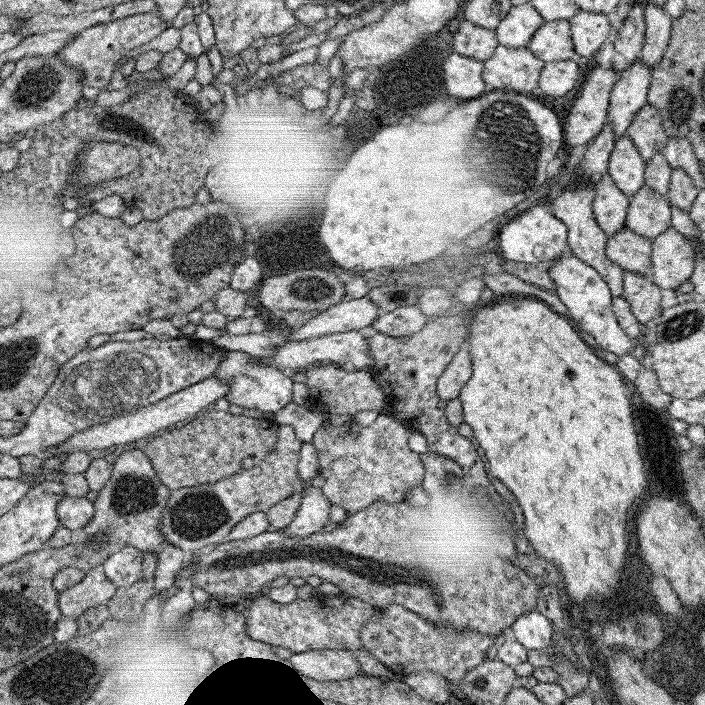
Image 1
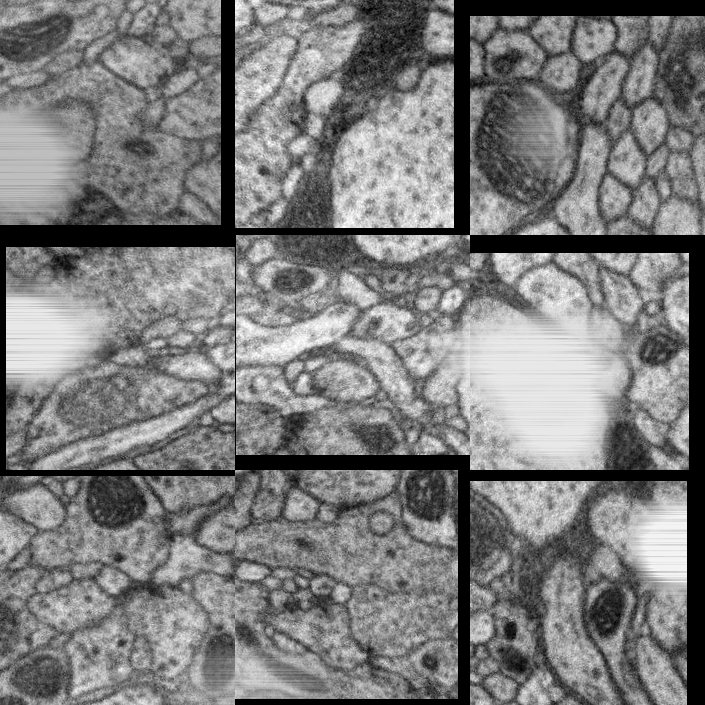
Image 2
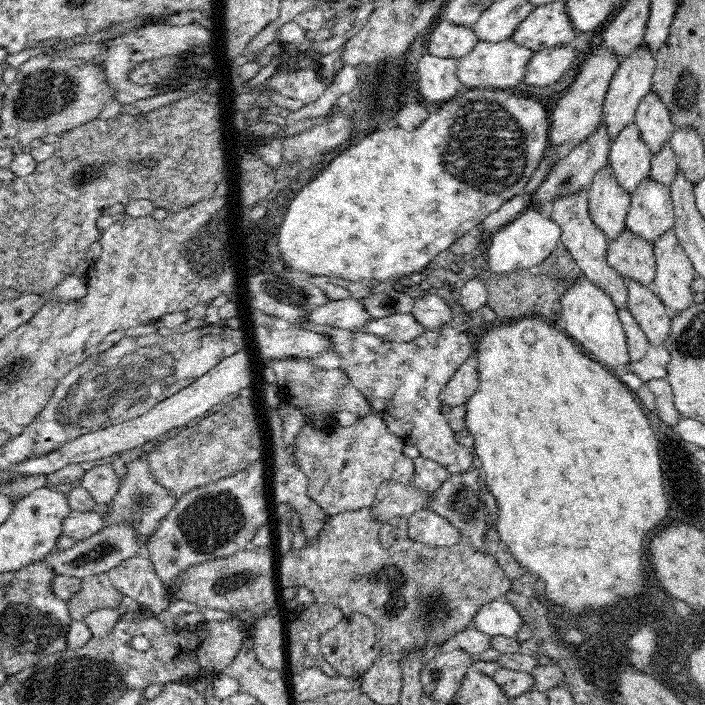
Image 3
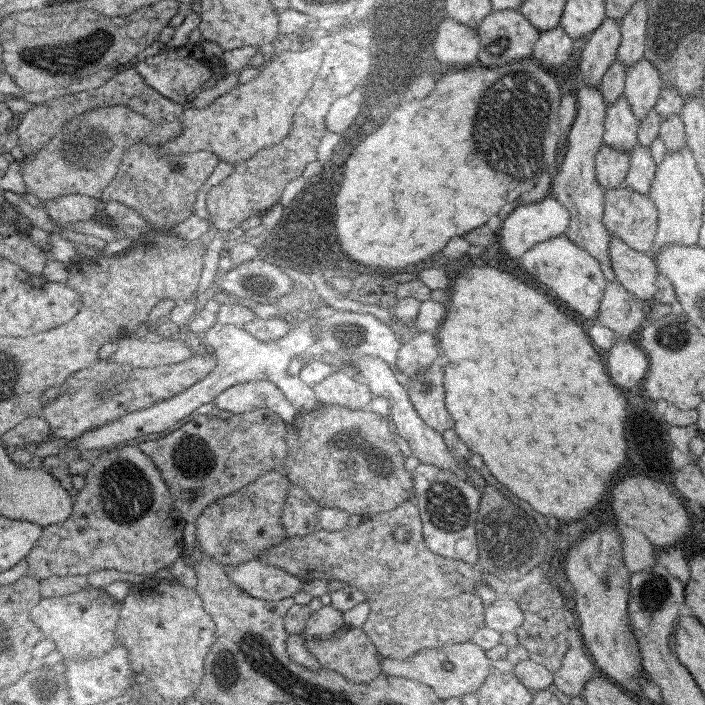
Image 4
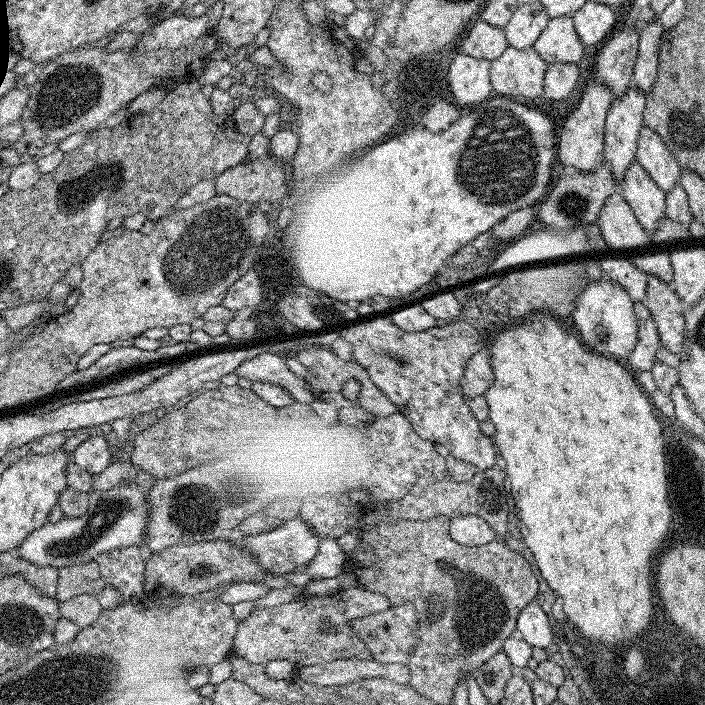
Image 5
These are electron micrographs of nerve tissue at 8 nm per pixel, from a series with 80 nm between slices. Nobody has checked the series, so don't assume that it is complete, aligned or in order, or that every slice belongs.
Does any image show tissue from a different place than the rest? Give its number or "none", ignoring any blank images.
none

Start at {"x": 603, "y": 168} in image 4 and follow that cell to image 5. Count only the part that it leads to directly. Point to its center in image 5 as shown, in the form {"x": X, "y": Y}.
{"x": 623, "y": 235}

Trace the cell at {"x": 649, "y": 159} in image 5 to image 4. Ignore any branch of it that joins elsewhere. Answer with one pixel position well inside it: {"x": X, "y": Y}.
{"x": 642, "y": 86}

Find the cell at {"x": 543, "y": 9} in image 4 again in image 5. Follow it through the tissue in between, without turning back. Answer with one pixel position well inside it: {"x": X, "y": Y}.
{"x": 557, "y": 42}

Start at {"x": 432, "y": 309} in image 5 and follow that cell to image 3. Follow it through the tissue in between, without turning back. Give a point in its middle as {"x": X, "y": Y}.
{"x": 429, "y": 311}

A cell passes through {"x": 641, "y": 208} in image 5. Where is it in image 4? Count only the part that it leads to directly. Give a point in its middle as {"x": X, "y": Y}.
{"x": 621, "y": 129}

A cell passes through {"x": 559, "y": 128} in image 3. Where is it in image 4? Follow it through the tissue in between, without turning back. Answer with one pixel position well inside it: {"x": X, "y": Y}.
{"x": 600, "y": 51}

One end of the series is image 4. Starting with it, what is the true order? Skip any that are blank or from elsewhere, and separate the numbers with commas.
4, 2, 1, 3, 5

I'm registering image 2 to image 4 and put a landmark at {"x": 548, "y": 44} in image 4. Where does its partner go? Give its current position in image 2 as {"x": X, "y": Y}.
{"x": 555, "y": 63}

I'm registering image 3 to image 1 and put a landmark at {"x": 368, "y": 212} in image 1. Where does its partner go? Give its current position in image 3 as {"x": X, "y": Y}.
{"x": 340, "y": 218}

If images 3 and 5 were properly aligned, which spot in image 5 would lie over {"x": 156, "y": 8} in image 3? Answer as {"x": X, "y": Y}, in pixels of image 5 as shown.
{"x": 150, "y": 3}

